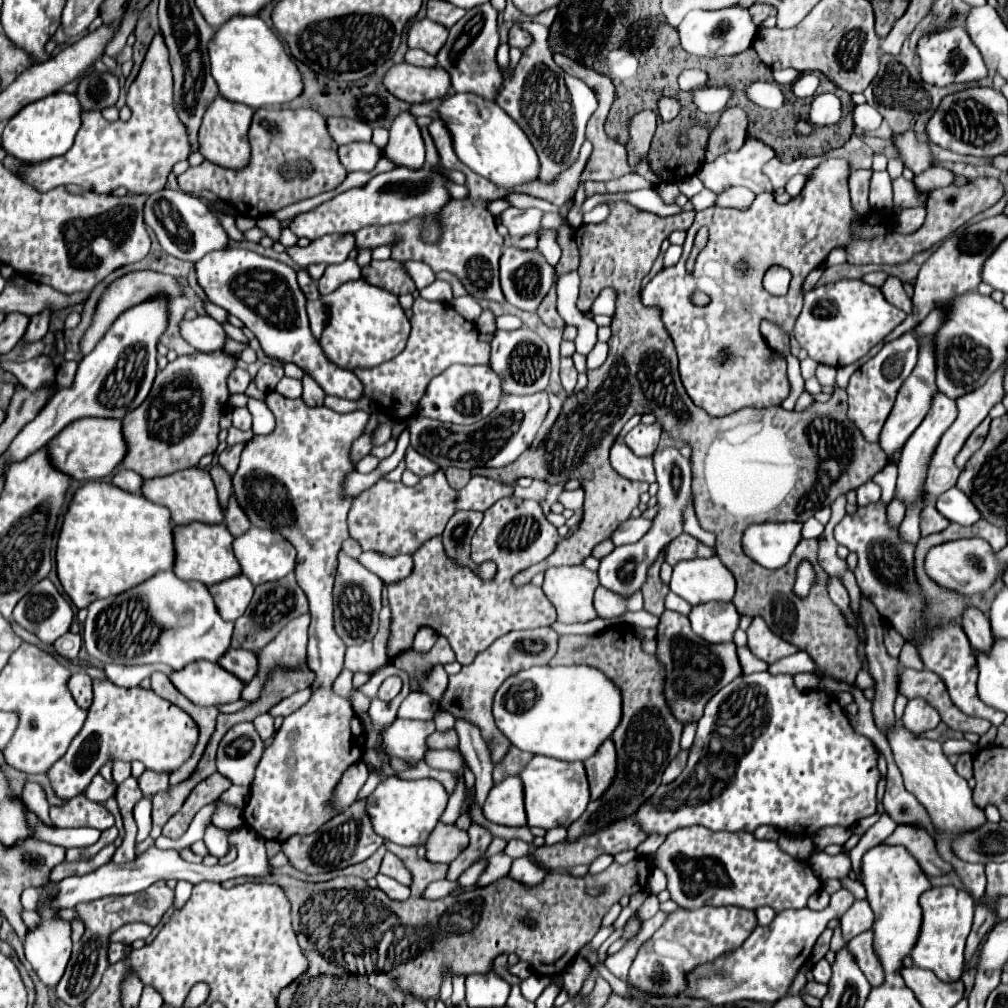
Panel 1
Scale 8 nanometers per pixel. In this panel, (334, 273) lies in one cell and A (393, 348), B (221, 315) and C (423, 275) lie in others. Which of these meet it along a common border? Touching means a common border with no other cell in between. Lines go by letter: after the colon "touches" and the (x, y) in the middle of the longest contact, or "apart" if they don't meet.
A: touches (340, 286)
B: apart
C: apart

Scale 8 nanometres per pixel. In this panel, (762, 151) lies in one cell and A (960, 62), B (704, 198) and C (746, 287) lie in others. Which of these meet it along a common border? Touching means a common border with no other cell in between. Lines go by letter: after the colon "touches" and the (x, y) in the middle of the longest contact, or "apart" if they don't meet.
A: apart
B: touches (711, 190)
C: touches (765, 191)

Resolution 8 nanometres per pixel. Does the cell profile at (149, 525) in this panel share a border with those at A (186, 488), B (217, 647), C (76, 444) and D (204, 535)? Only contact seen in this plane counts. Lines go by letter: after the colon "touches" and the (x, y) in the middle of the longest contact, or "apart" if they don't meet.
A: touches (160, 505)
B: touches (131, 587)
C: touches (96, 479)
D: touches (173, 547)

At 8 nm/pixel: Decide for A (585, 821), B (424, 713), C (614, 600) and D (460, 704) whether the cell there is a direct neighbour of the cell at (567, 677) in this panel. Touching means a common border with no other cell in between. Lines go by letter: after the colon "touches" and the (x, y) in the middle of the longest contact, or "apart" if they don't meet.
A: touches (606, 677)
B: apart
C: apart
D: touches (496, 692)

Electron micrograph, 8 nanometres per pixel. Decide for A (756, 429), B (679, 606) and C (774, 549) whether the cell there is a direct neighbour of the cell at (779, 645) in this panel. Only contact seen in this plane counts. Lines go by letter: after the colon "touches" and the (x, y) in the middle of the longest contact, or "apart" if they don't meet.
A: touches (775, 633)
B: apart
C: apart

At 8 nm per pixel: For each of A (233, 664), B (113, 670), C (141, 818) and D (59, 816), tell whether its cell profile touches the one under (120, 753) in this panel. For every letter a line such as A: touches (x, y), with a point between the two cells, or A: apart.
A: apart
B: touches (121, 685)
C: apart
D: touches (73, 797)

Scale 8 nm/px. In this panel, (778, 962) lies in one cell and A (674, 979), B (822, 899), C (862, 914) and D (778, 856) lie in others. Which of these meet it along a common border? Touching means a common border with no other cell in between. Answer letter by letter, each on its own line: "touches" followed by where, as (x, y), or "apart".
A: touches (715, 959)
B: touches (820, 910)
C: touches (847, 910)
D: touches (791, 908)

